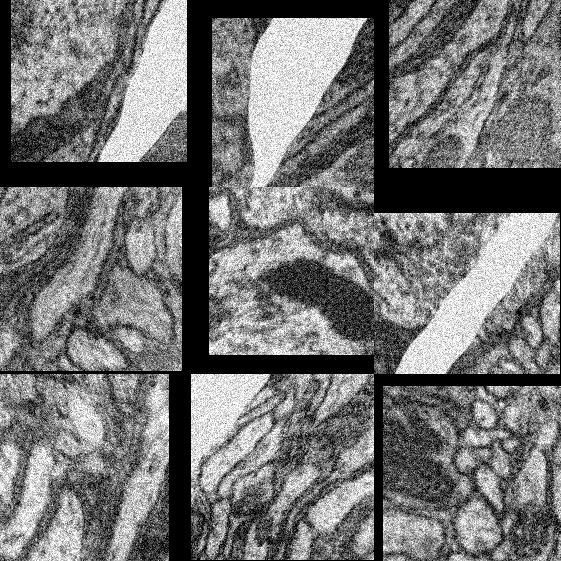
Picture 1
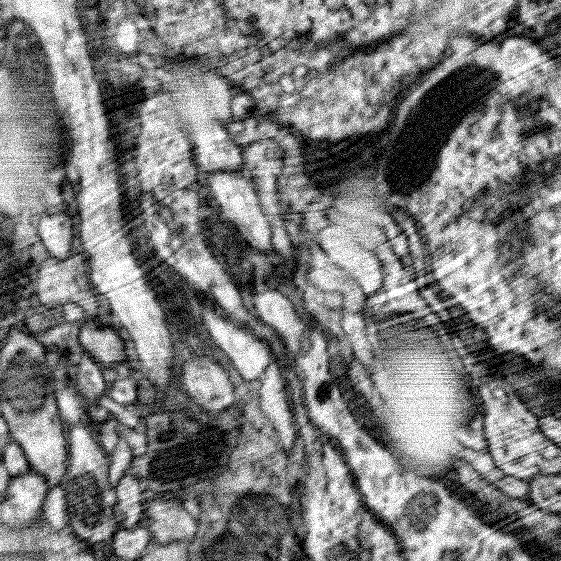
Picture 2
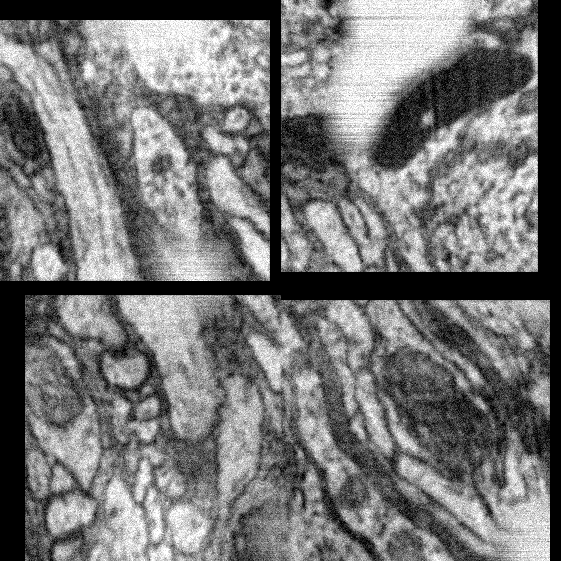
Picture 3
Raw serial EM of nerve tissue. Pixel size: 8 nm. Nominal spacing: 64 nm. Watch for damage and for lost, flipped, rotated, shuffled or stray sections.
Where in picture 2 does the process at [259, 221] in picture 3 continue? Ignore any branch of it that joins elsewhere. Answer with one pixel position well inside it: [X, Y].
[217, 154]

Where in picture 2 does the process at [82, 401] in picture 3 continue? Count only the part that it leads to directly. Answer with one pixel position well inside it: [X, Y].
[29, 404]

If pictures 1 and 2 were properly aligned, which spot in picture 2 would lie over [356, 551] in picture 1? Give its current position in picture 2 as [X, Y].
[221, 396]

